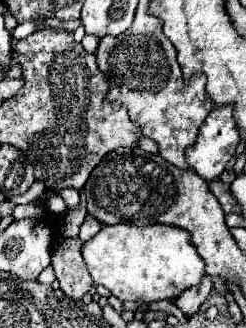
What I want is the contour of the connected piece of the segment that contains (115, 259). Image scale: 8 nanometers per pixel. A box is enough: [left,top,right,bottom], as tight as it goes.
[82,225,204,301]

